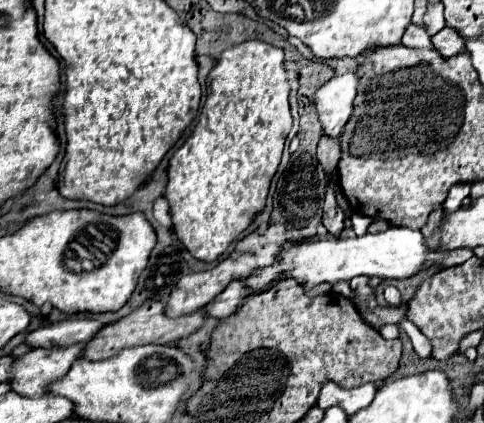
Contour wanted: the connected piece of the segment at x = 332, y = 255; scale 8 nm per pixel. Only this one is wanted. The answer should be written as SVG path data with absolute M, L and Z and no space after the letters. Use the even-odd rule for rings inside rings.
M389 226L385 232L377 234L293 244L279 252L279 262L251 272L243 282L251 290L251 294L257 294L281 278L293 278L305 290L311 290L323 282L337 284L341 280L351 280L361 274L379 278L411 278L425 264L427 254L429 250L419 230L407 230L405 226Z

